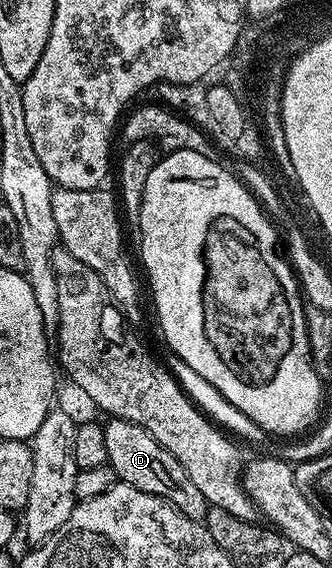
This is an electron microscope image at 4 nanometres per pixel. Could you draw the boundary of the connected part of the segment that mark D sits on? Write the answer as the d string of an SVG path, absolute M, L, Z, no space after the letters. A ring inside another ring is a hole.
M110 418L108 422L104 424L105 444L108 465L113 468L116 478L135 489L143 489L143 493L161 496L187 517L204 520L210 506L203 493L199 493L191 482L191 477L187 477L187 469L183 469L183 465L179 465L179 461L175 461L175 457L171 457L171 453L167 453L151 433L147 433L147 429L126 419Z

